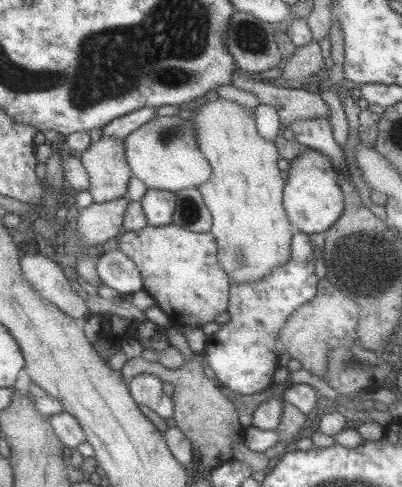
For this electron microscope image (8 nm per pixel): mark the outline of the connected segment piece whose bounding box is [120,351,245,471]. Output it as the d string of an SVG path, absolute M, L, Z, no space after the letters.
M195 352L194 358L185 361L182 366L171 369L153 358L148 361L143 357L128 359L123 365L121 375L124 382L129 383L135 376L142 373L159 376L162 382L169 382L174 386L174 414L177 427L190 439L193 444L193 460L200 468L211 471L223 462L234 459L231 446L243 442L245 428L238 421L238 411L235 404L224 394L215 381L206 377L204 371L205 354Z

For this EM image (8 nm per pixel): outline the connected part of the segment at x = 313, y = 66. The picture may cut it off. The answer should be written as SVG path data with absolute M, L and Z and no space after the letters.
M312 40L307 45L299 46L293 57L285 61L281 76L286 80L303 81L311 75L325 73L324 66L320 44Z

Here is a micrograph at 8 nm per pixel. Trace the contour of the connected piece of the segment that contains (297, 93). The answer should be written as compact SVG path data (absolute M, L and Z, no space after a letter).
M239 71L233 74L231 84L240 90L252 92L260 103L272 106L284 129L290 128L298 119L328 118L330 114L330 108L320 97L317 87L308 91L275 86L266 84L259 77L245 77Z

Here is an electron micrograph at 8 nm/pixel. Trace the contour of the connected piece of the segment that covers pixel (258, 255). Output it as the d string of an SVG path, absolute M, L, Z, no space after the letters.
M223 97L206 101L194 110L190 120L196 127L198 149L211 164L212 178L206 184L198 186L213 218L210 233L218 242L218 262L234 283L253 283L271 273L274 267L281 267L290 262L292 237L295 232L283 205L285 188L278 168L279 156L275 142L264 140L257 131L255 116L250 116L243 105Z

